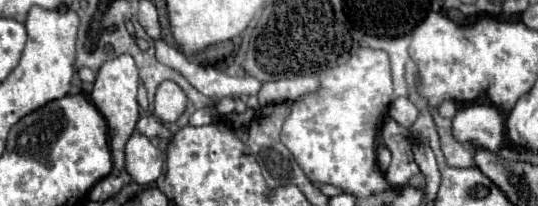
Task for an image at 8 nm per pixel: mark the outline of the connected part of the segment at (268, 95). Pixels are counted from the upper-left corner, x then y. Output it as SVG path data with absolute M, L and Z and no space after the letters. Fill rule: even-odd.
M293 77L293 79L269 81L269 83L263 83L263 89L259 91L259 103L271 105L271 103L295 101L305 93L315 93L319 85L321 85L319 77Z

